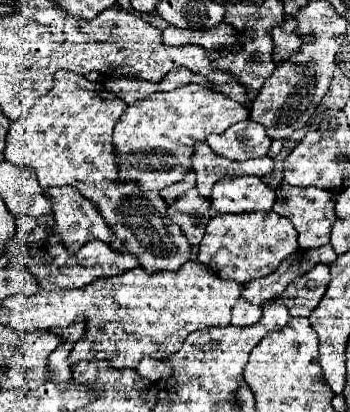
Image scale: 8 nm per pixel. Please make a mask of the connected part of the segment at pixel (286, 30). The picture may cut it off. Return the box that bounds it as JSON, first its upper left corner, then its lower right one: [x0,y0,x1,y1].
[271,16,305,64]

